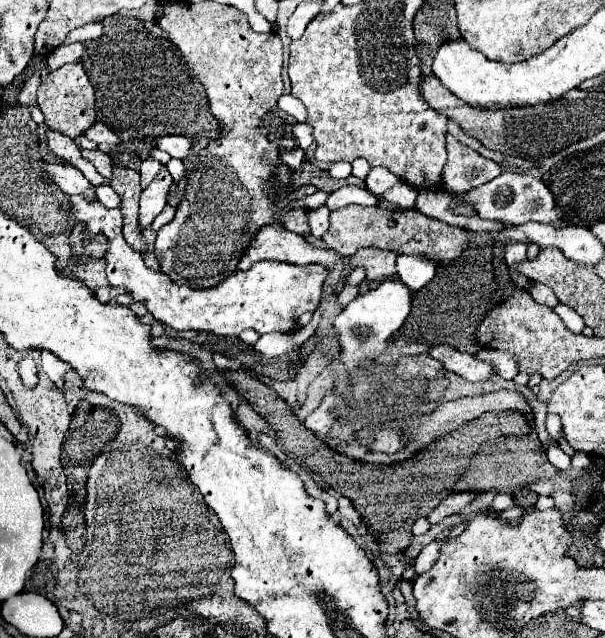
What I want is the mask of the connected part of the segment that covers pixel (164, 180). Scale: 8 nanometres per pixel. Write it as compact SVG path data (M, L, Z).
M162 165L160 173L154 177L154 181L142 191L140 197L140 229L146 229L156 215L166 207L166 193L168 187L172 183L172 175L166 169L166 165Z

